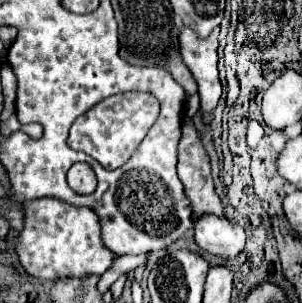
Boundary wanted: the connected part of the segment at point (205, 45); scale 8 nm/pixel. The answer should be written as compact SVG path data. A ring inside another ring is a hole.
M183 29L179 35L183 61L191 69L199 87L201 121L205 125L213 121L213 111L221 97L221 83L217 75L217 37L219 29L215 29L207 39L199 39L191 29Z

